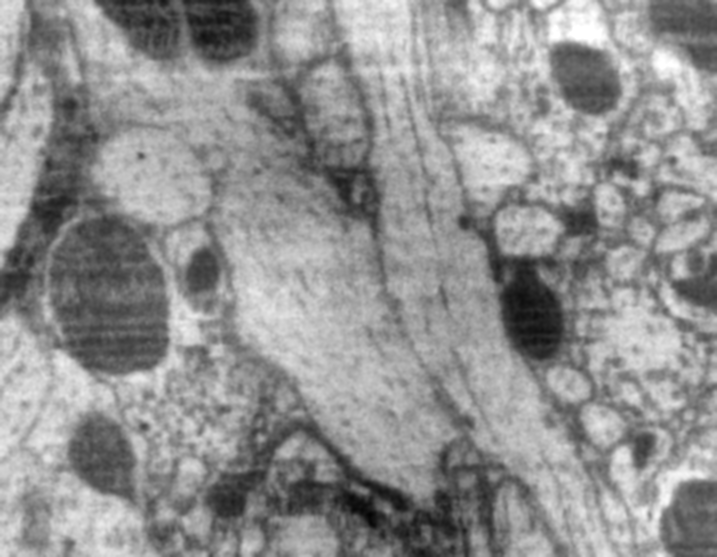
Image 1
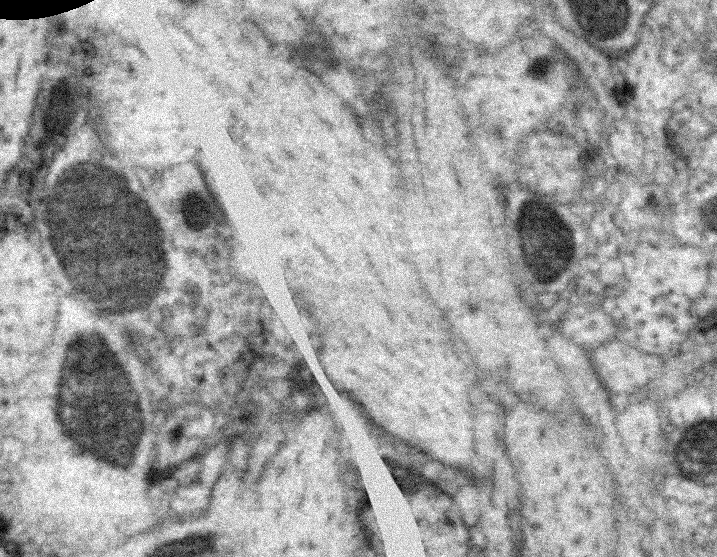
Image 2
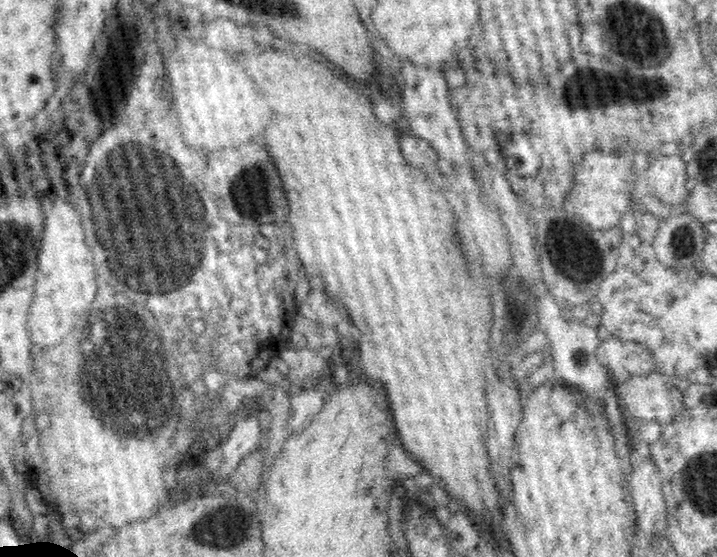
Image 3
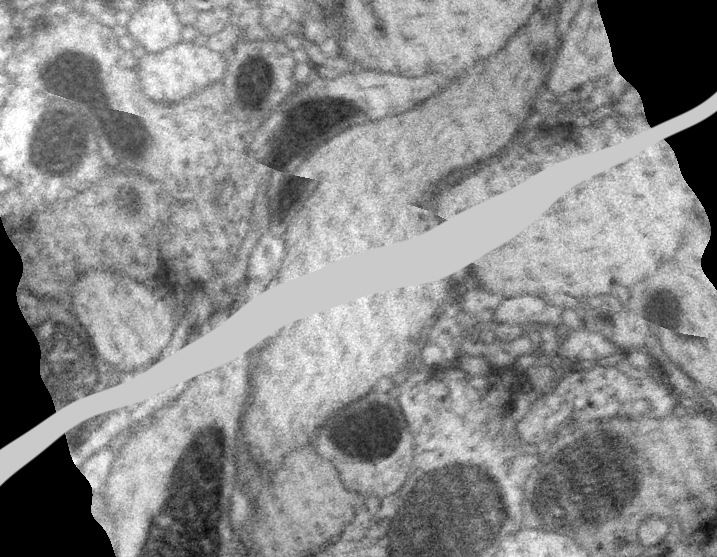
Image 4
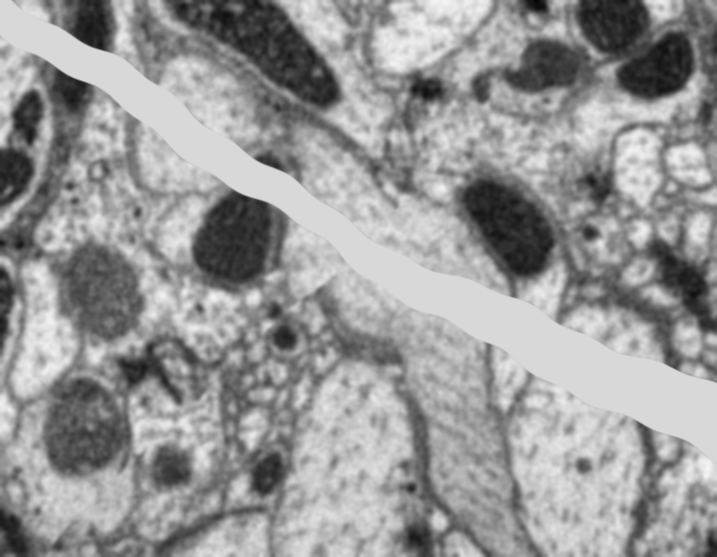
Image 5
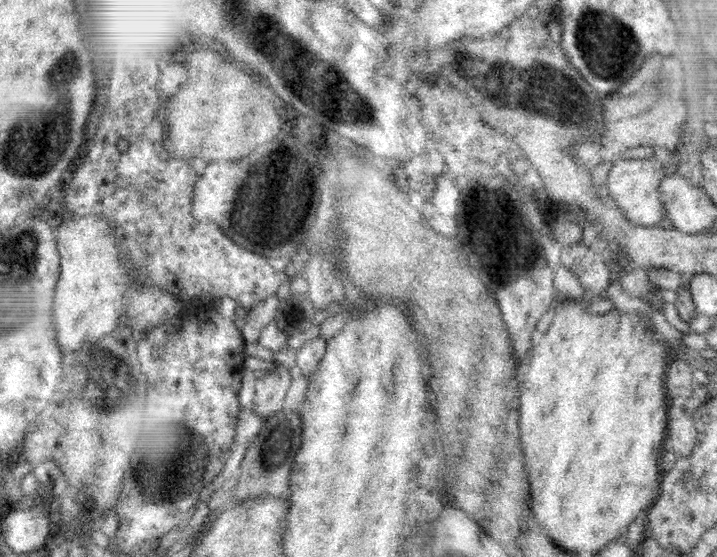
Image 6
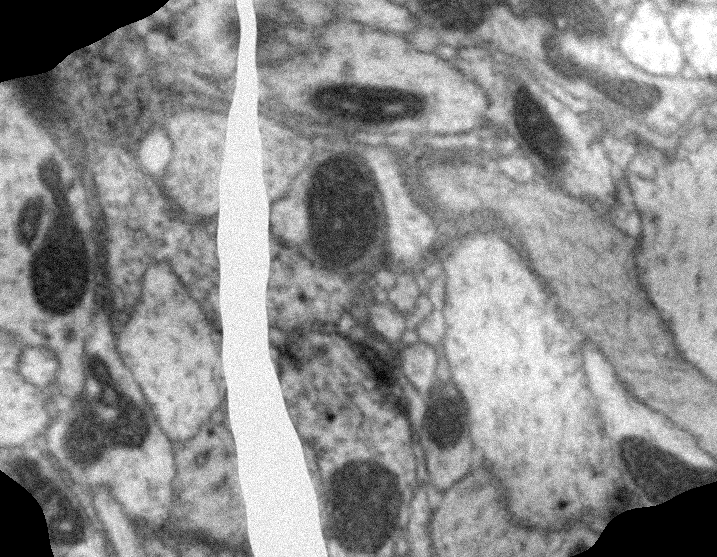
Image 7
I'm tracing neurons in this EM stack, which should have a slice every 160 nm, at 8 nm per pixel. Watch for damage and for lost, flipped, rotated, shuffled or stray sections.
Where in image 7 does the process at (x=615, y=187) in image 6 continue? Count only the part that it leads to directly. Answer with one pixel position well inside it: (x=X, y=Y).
(x=646, y=42)

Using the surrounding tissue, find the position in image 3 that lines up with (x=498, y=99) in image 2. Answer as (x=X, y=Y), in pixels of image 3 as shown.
(x=525, y=117)

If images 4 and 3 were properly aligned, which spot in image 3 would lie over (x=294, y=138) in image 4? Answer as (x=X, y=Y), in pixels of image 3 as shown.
(x=518, y=266)

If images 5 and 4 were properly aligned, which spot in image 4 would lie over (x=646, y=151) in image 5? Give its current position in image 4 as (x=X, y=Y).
(x=153, y=50)

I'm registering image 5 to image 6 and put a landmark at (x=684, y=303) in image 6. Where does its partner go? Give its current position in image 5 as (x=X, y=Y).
(x=710, y=263)

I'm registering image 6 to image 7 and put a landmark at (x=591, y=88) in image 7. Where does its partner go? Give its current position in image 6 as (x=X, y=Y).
(x=576, y=199)

